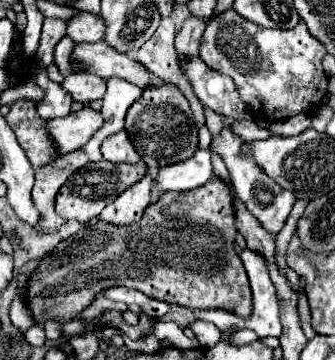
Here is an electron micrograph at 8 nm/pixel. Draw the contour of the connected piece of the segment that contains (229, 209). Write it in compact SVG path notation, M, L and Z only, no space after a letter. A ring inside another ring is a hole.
M213 177L205 185L191 191L163 193L145 209L145 217L141 217L137 225L113 229L113 225L97 221L93 227L85 227L71 239L61 241L57 249L49 253L29 277L27 299L33 311L33 319L55 319L59 323L65 323L71 317L79 315L91 303L91 299L101 293L101 289L115 285L131 287L147 293L157 301L181 305L187 309L225 309L237 317L249 317L253 313L251 285L233 247L235 235L235 193L229 181Z

